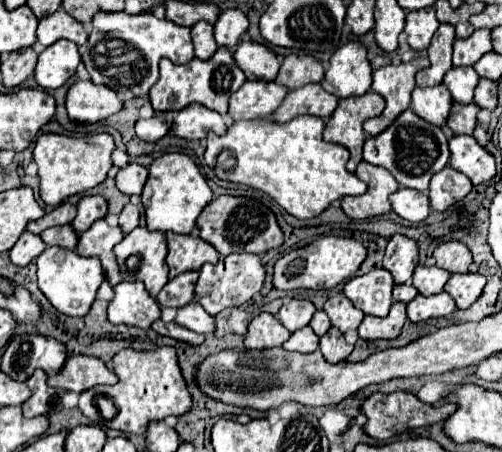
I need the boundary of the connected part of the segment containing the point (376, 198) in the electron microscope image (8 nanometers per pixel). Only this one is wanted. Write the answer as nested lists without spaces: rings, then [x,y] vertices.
[[[361,162],[355,170],[357,178],[369,184],[369,192],[365,196],[347,196],[341,200],[343,212],[353,220],[365,220],[373,216],[383,216],[391,212],[389,196],[399,190],[397,180],[389,176],[383,168],[373,168],[371,164]]]

